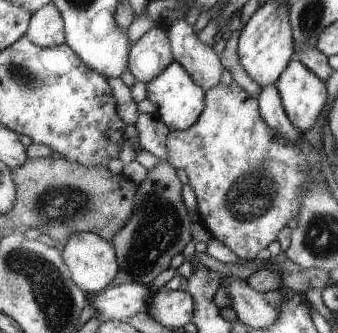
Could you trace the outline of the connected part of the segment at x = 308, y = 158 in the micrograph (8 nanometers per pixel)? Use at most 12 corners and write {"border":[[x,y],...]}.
{"border":[[235,82],[169,130],[198,217],[254,259],[298,217],[318,153]]}

